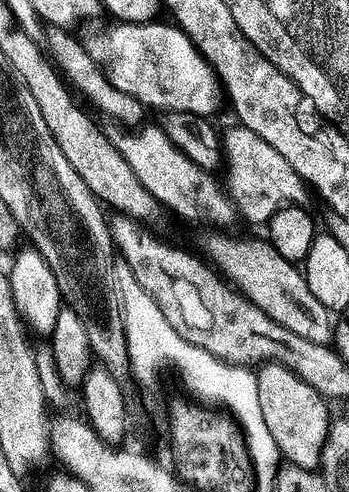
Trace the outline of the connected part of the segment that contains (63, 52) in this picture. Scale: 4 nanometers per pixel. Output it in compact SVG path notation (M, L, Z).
M48 26L46 30L47 45L49 46L50 44L52 48L51 50L49 46L51 57L54 59L55 65L58 67L61 75L66 79L67 85L93 111L101 110L112 121L112 124L115 124L117 127L143 127L146 122L146 119L144 119L144 114L146 114L145 106L134 96L130 96L126 92L114 88L114 84L108 79L108 75L104 73L104 69L98 64L94 64L87 45L81 39L79 42L72 34L75 33L69 32L62 26Z

